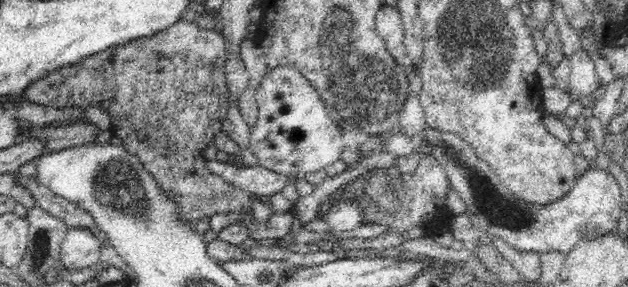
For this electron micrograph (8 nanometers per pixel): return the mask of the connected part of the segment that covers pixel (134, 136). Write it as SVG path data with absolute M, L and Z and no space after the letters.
M185 19L175 22L167 30L163 30L153 36L147 36L145 38L138 37L136 40L131 40L125 44L119 44L117 46L110 46L97 54L88 56L86 59L80 60L77 64L67 65L51 72L48 72L43 78L33 81L20 95L22 98L31 102L43 104L43 106L50 106L53 108L65 108L74 107L79 110L86 108L90 104L96 104L100 108L105 110L111 122L111 131L114 136L121 139L123 149L129 151L132 155L137 155L141 159L144 168L149 172L159 187L163 188L165 195L171 195L177 205L179 205L179 219L181 221L198 221L205 216L213 216L214 214L231 214L235 212L239 214L239 223L247 229L250 238L265 238L265 224L261 224L257 221L251 212L251 204L253 203L253 197L247 194L243 189L235 187L235 185L227 182L225 179L207 171L206 162L209 161L204 157L204 148L207 145L211 145L211 139L217 132L222 130L222 122L227 114L230 105L227 102L227 87L226 87L226 44L225 37L222 33L215 31L207 31L200 28L195 22L188 22Z

